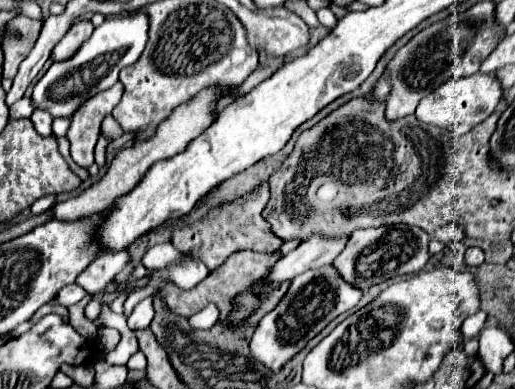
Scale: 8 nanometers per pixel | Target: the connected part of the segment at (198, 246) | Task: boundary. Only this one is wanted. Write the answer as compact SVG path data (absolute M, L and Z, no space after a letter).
M260 182L256 186L256 190L252 190L250 194L246 194L234 202L210 208L210 212L202 220L198 220L190 226L172 230L172 244L180 252L196 254L208 266L208 270L216 270L218 266L222 266L224 260L230 254L234 254L236 250L276 252L276 250L280 250L284 240L278 238L270 230L270 224L264 220L262 212L266 208L266 204L268 204L268 182Z

